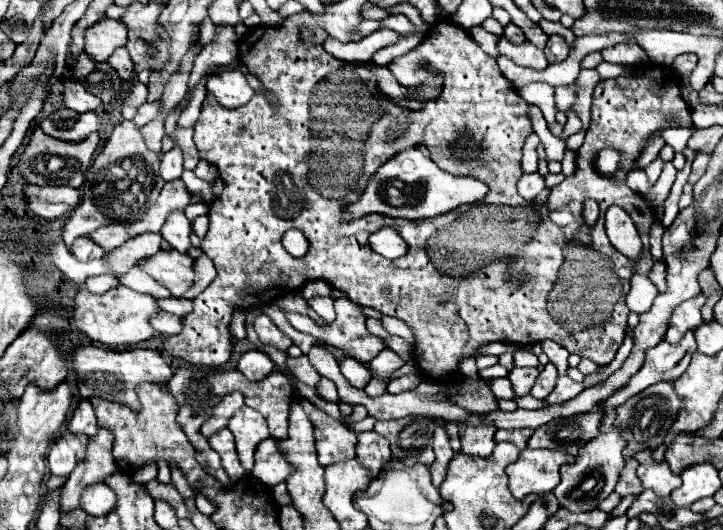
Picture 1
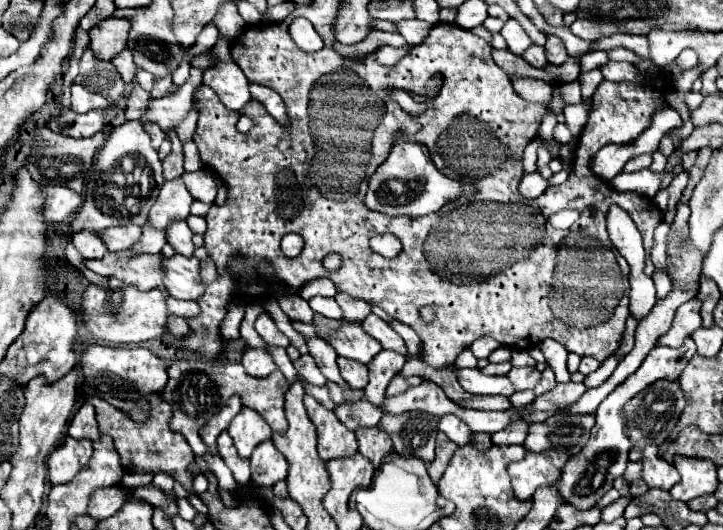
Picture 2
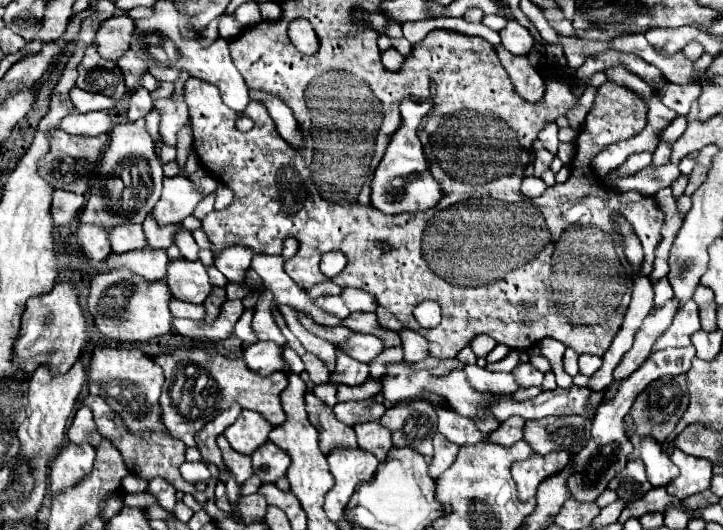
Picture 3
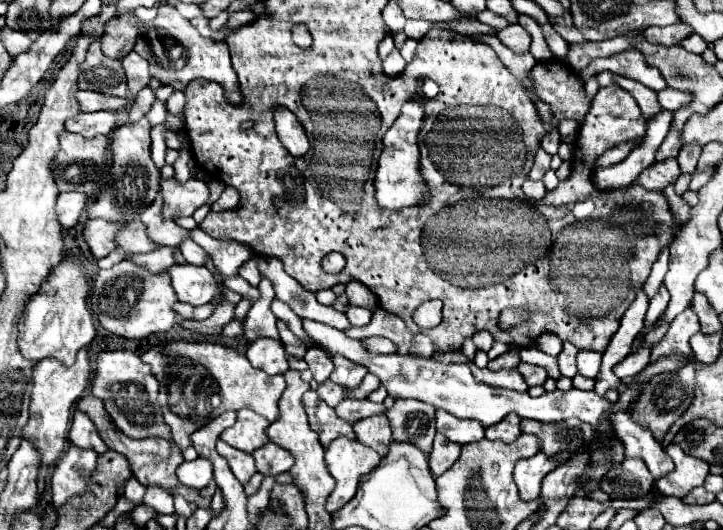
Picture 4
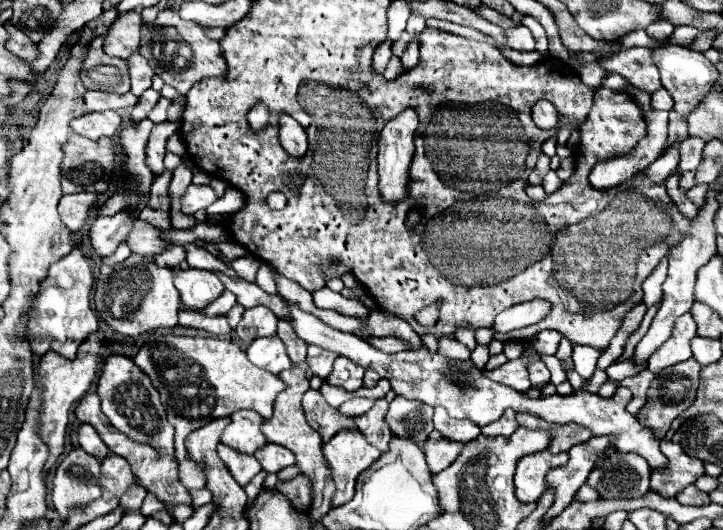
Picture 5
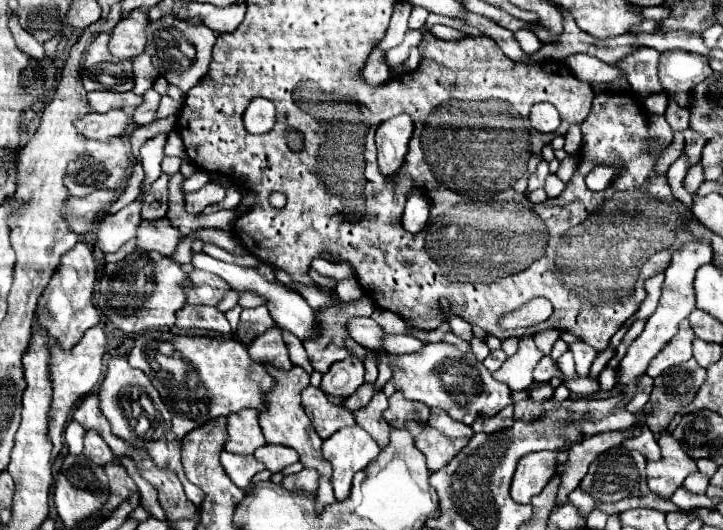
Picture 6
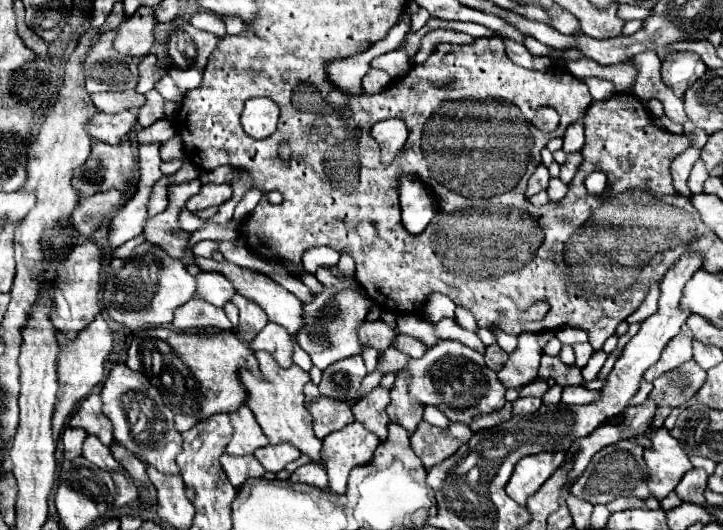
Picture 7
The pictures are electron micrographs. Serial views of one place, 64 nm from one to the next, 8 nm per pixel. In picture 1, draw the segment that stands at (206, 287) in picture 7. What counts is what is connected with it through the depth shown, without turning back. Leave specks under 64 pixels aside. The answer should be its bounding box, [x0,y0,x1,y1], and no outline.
[142,250,194,298]

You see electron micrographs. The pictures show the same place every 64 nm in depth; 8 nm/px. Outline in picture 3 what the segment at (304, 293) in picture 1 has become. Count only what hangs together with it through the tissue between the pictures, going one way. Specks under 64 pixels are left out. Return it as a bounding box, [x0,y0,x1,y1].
[306,280,342,300]

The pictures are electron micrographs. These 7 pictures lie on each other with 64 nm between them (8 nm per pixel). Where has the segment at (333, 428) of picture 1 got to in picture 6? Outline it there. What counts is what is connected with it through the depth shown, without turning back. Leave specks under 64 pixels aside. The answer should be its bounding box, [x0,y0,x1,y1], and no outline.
[302,386,354,440]

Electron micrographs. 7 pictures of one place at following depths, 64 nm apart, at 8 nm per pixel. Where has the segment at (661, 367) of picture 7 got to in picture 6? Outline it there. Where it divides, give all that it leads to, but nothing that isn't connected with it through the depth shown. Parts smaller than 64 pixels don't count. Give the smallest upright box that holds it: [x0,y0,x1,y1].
[646,320,694,378]

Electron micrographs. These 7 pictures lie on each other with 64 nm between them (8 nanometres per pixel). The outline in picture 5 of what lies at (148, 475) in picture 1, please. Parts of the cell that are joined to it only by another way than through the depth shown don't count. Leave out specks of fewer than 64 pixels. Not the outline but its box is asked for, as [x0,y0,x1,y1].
[120,484,146,510]

